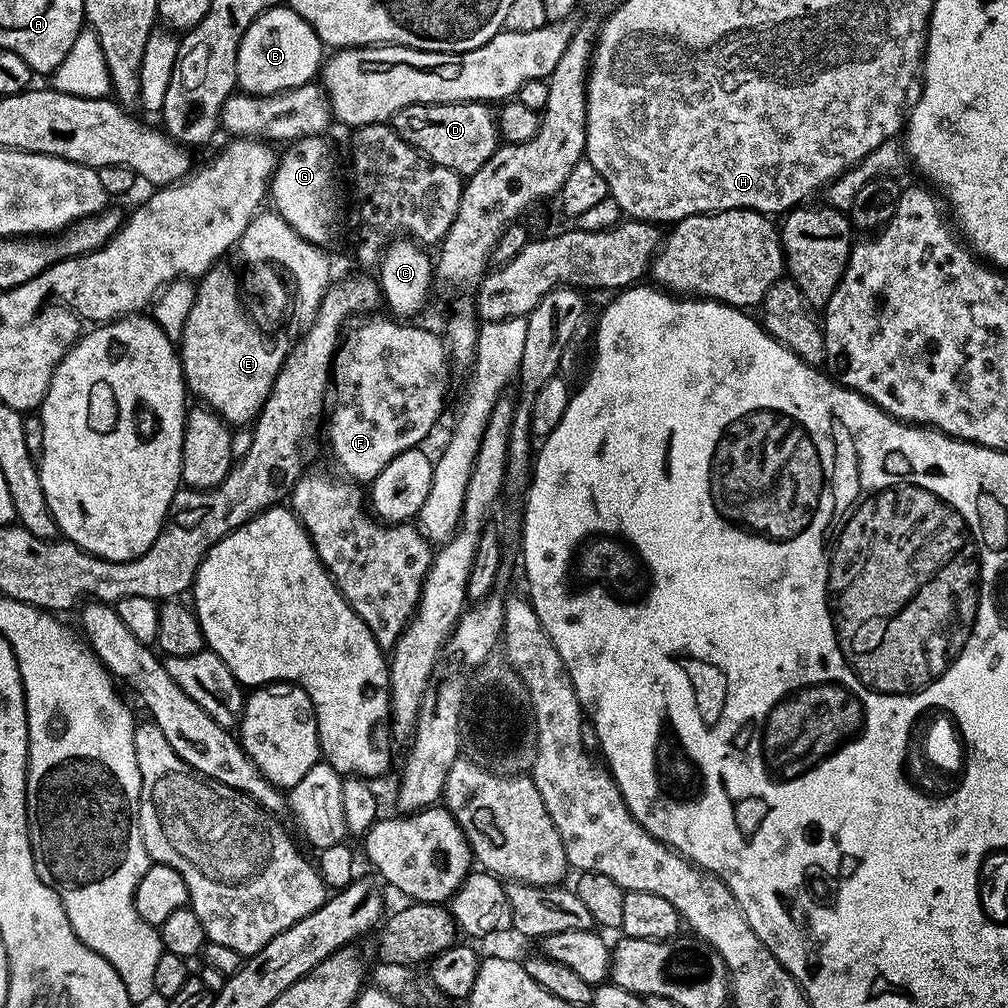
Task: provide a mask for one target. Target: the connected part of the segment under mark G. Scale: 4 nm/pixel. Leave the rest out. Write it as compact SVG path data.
M323 135L304 136L287 145L288 153L279 157L276 172L270 185L270 200L276 203L275 211L301 236L312 244L326 245L332 236L332 227L340 216L340 196L336 193L336 168L332 165L332 148Z

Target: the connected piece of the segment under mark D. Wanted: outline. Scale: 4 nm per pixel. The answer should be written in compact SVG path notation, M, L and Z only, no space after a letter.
M487 103L411 104L398 110L390 123L407 144L419 148L433 164L446 166L467 178L476 172L498 147L498 120Z

